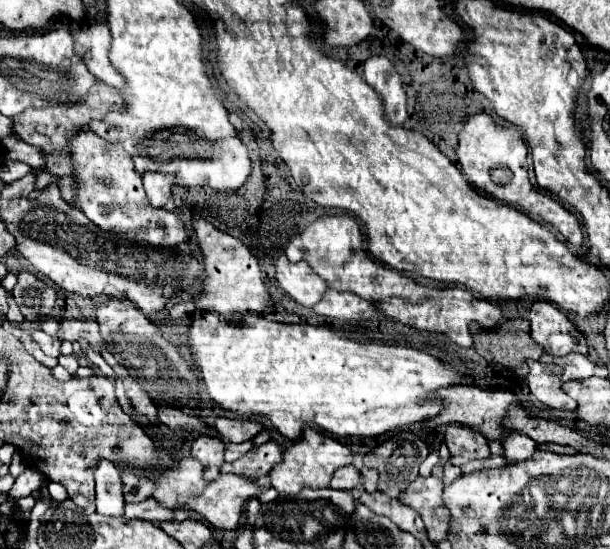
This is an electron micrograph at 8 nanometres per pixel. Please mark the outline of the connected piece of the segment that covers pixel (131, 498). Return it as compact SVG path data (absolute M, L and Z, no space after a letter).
M185 457L185 459L181 459L179 463L175 463L173 473L163 475L163 477L159 477L157 481L131 475L129 483L125 483L123 493L125 493L125 499L127 499L129 503L137 503L137 501L143 501L143 499L147 499L147 497L155 497L155 499L159 499L165 507L177 509L177 507L181 507L181 505L187 505L187 507L199 511L213 527L235 531L235 529L239 527L241 513L245 511L249 499L251 499L251 497L257 497L257 495L261 493L261 485L259 485L257 479L249 479L249 477L233 475L233 473L225 473L225 475L221 475L221 477L215 479L215 481L207 481L207 479L203 477L203 467L201 467L201 463L197 463L197 459L193 459L193 457Z

